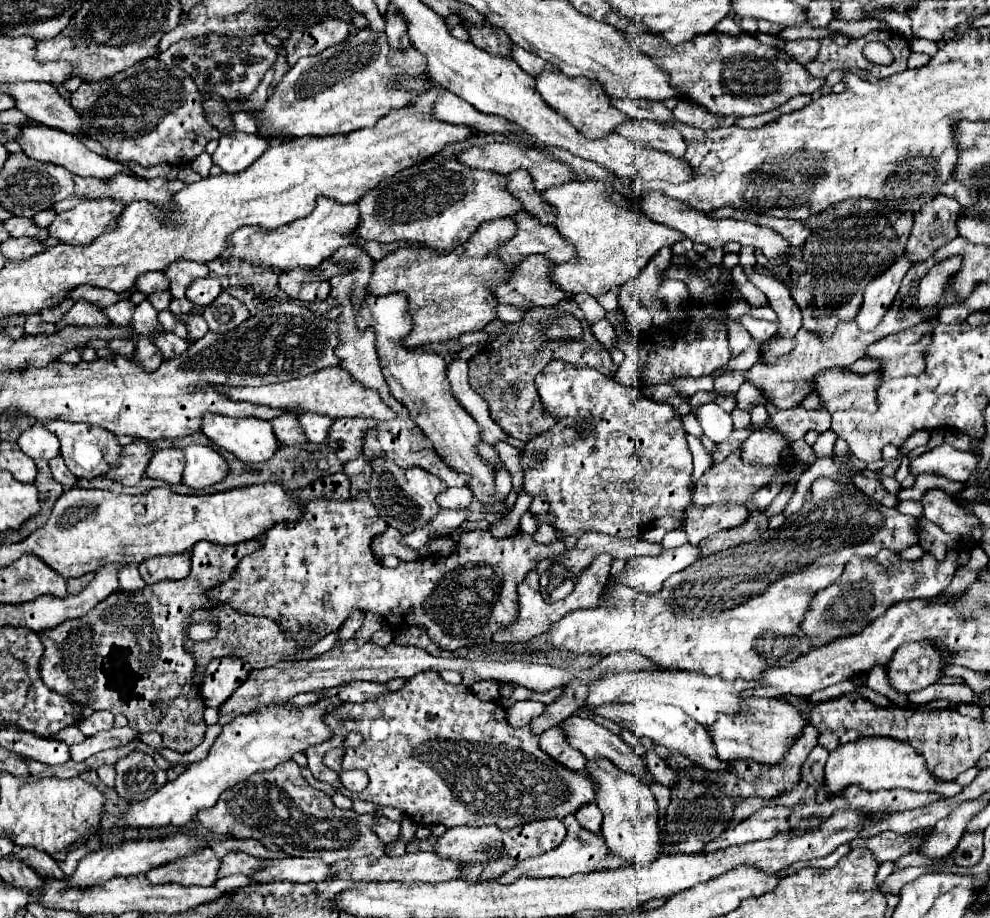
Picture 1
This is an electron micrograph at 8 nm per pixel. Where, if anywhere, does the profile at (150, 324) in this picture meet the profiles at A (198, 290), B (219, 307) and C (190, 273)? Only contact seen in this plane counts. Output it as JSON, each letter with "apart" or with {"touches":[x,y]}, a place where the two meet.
{"A":"apart","B":"apart","C":"apart"}

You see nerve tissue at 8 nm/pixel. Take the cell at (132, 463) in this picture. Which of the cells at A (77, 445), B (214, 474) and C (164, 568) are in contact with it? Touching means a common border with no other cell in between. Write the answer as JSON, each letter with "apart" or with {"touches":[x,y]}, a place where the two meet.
{"A":{"touches":[117,463]},"B":"apart","C":"apart"}

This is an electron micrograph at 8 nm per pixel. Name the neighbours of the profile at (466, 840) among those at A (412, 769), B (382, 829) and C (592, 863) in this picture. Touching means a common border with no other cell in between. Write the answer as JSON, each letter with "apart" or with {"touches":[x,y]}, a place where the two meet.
{"A":{"touches":[505,828]},"B":"apart","C":{"touches":[539,855]}}

